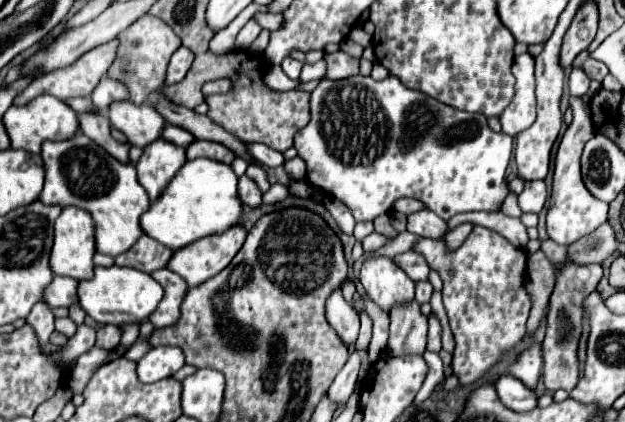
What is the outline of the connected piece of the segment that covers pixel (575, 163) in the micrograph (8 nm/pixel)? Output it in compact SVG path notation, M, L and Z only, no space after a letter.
M571 97L573 107L573 121L567 127L567 131L561 137L557 155L555 155L555 171L553 171L553 191L551 191L551 205L546 217L546 229L548 237L557 241L560 245L566 245L581 239L583 235L593 233L601 223L607 221L607 209L609 205L599 201L597 197L591 197L587 187L581 181L581 151L587 139L595 135L593 123L585 111L585 103L579 97Z

